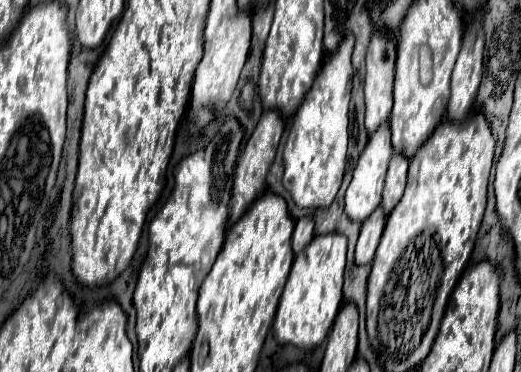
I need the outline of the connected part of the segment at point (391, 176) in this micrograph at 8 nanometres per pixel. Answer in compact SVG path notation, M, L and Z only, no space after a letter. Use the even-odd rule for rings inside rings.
M394 152L388 164L386 184L384 184L384 194L382 194L382 208L386 214L392 212L392 208L398 204L398 200L404 194L406 172L408 172L408 158Z

